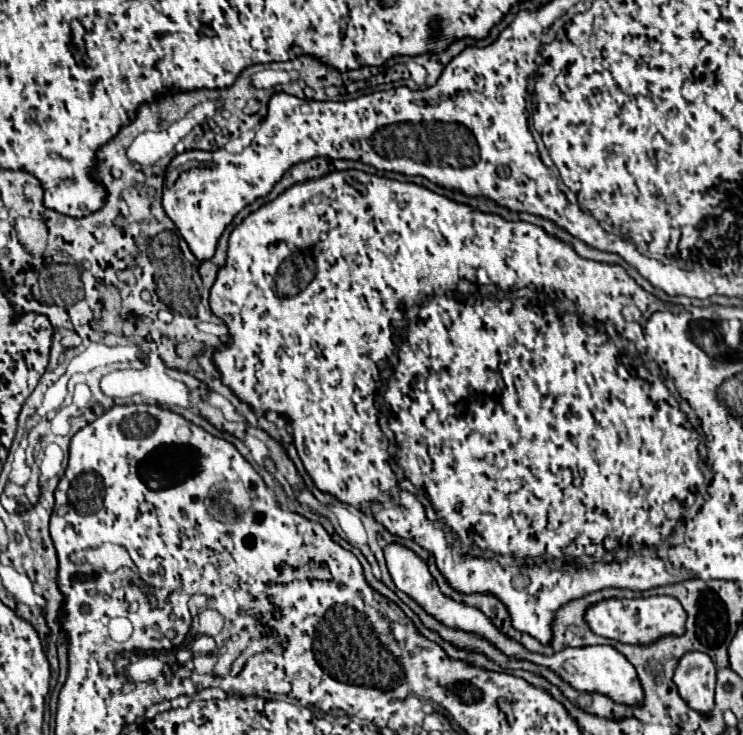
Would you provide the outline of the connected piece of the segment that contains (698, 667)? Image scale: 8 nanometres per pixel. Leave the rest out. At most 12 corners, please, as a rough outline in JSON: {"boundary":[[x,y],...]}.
{"boundary":[[689,652],[673,682],[689,708],[711,712],[715,666]]}

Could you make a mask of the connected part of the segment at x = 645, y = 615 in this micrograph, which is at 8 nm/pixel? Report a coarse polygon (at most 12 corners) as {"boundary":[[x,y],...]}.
{"boundary":[[671,596],[603,600],[589,628],[647,646],[685,634],[687,612]]}

